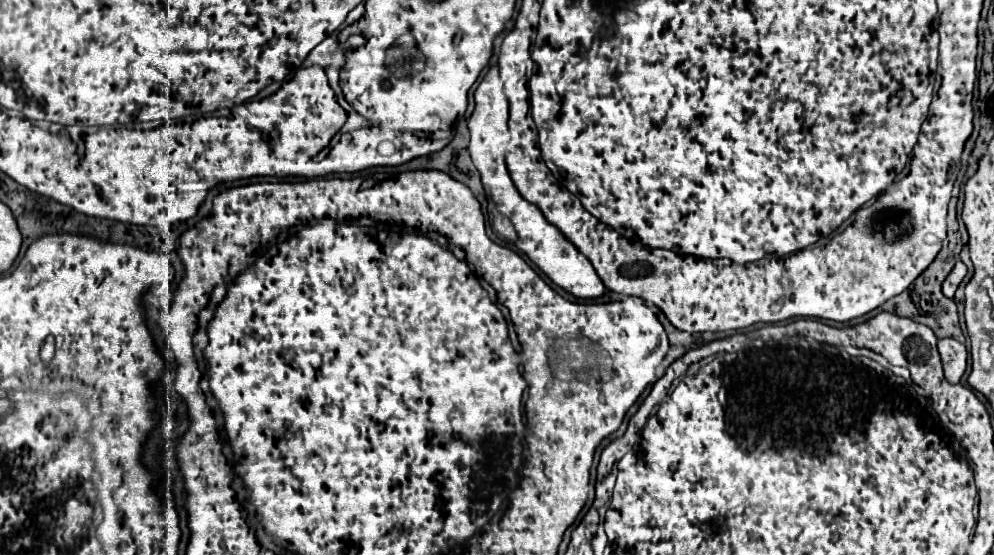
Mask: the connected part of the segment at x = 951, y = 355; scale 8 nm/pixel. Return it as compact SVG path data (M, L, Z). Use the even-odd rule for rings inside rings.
M940 339L938 341L938 351L944 363L944 375L950 383L958 383L966 371L966 357L968 351L964 343L956 339Z

